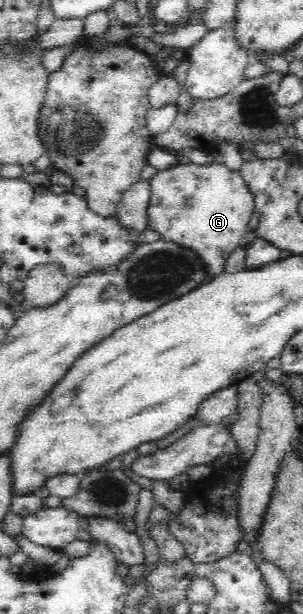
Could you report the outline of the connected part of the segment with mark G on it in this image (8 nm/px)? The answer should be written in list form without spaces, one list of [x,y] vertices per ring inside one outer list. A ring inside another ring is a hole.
[[[223,163],[178,164],[176,167],[158,171],[149,179],[150,199],[147,207],[148,225],[159,233],[161,239],[181,245],[193,252],[203,264],[203,269],[209,277],[225,272],[226,259],[234,252],[242,237],[246,235],[248,221],[255,211],[254,196],[252,196],[239,171],[228,169]]]

